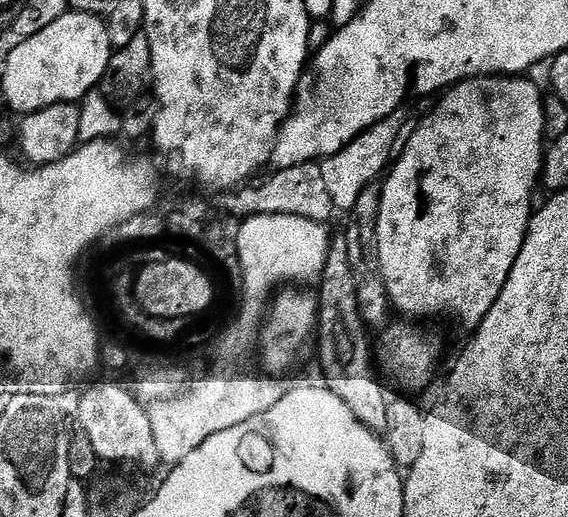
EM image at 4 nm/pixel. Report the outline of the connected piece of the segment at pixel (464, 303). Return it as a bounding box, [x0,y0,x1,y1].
[377,75,546,331]

